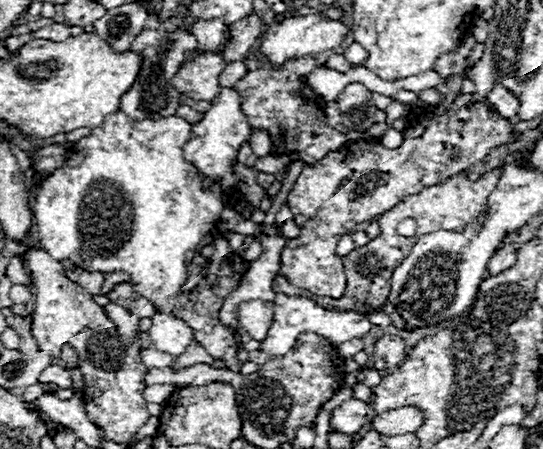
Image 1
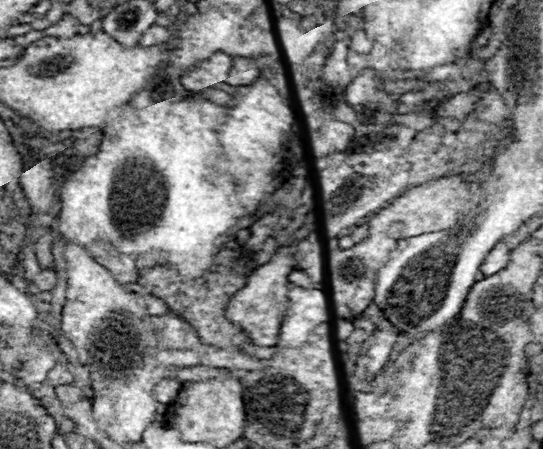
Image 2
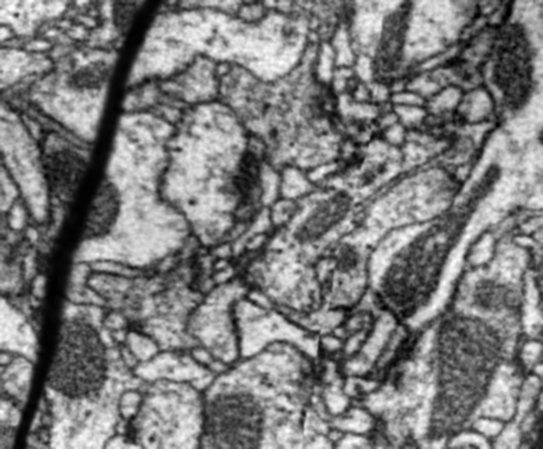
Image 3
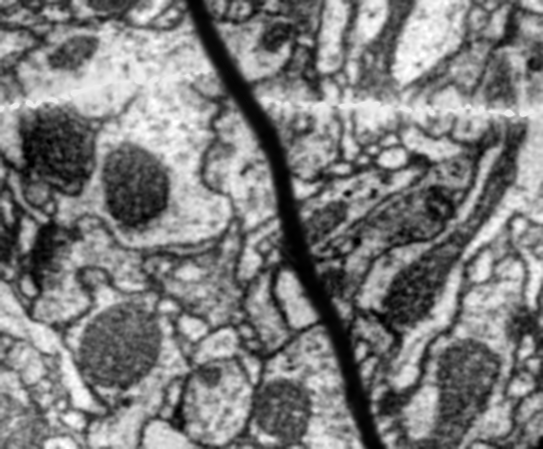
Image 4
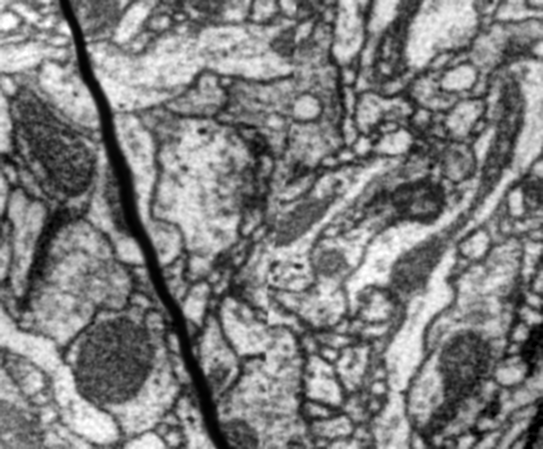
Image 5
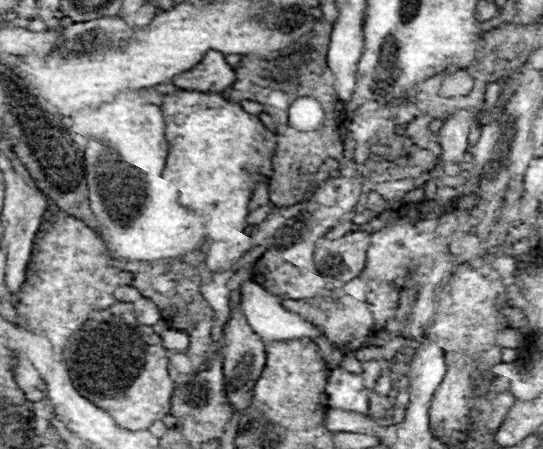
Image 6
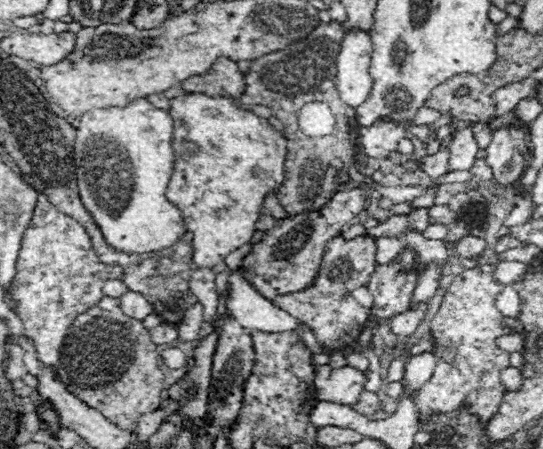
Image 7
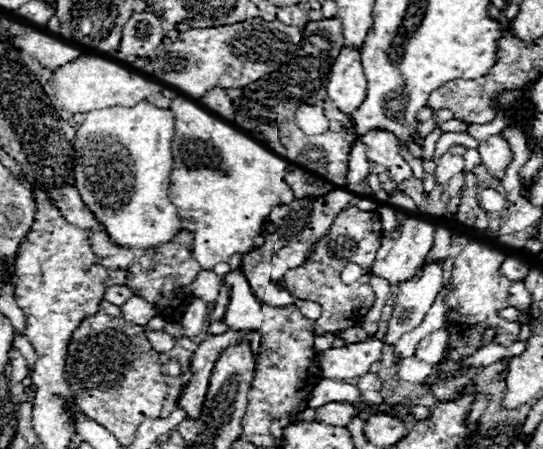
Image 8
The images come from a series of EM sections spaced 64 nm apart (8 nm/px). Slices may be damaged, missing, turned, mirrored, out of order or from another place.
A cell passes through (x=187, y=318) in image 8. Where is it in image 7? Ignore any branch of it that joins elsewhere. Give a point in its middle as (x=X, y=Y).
(x=190, y=329)

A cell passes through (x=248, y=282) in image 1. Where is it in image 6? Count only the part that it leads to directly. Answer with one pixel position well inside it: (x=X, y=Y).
(x=243, y=352)

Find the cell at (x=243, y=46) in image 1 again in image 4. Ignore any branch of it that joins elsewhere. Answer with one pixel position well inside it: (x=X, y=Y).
(x=241, y=10)

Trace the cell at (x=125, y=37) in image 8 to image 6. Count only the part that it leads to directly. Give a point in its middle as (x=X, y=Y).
(x=143, y=18)

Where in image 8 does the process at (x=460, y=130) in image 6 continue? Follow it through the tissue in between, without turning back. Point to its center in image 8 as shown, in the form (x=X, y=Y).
(x=453, y=163)

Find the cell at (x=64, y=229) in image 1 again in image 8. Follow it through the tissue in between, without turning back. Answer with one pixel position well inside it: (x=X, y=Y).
(x=123, y=158)

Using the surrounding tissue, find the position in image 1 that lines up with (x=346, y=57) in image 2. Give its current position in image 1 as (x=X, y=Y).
(x=336, y=65)

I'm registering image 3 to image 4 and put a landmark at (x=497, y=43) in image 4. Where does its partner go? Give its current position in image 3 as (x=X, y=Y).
(x=509, y=26)

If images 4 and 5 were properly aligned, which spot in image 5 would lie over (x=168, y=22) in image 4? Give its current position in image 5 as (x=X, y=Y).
(x=141, y=50)

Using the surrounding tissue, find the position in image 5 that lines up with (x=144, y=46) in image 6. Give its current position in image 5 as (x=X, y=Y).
(x=138, y=70)

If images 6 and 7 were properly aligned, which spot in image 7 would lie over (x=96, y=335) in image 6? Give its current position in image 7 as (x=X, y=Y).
(x=86, y=330)

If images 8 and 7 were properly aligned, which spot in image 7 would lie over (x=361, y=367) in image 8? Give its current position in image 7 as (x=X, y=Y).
(x=355, y=388)

